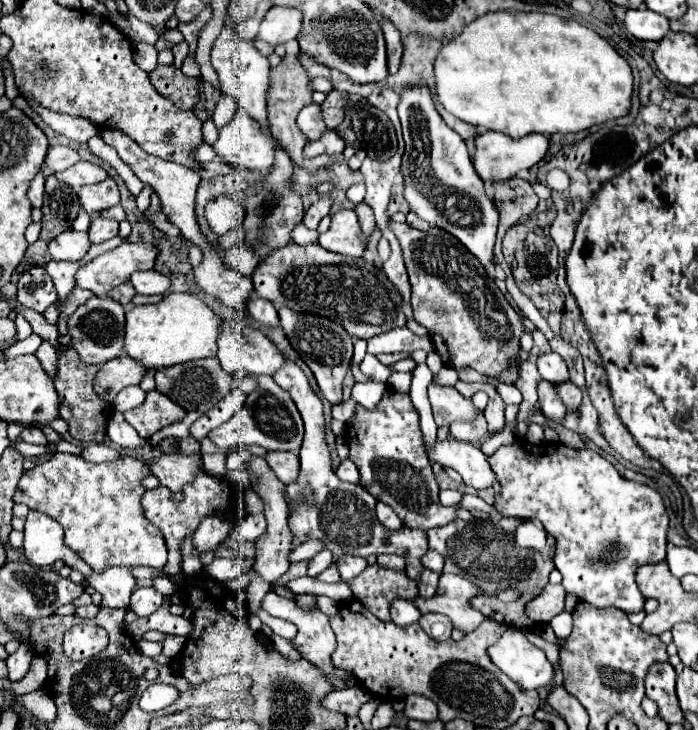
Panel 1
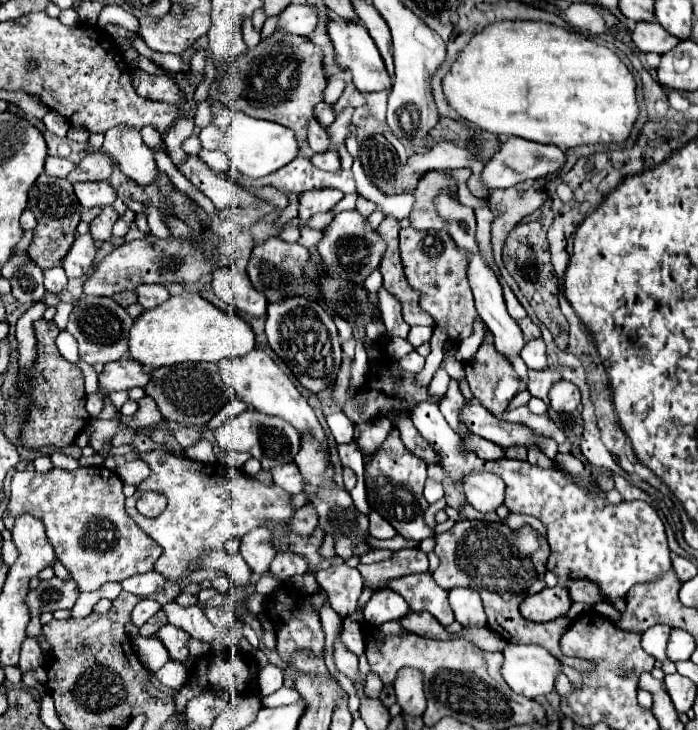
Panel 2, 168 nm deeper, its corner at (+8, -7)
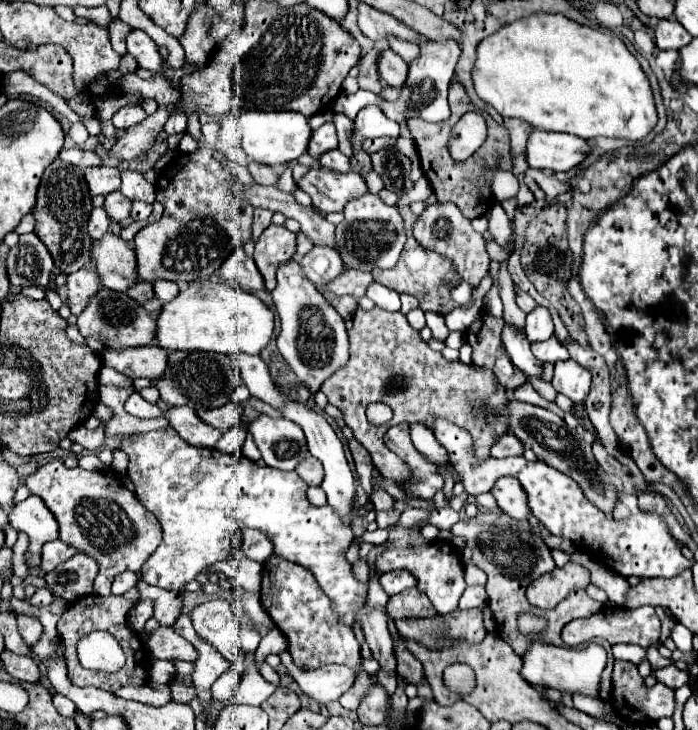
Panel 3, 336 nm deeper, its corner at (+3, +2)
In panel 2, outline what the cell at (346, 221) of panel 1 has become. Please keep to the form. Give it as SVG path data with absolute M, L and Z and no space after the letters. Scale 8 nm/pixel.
M346 210L332 220L328 232L324 234L316 250L322 254L324 262L330 266L334 276L354 284L362 284L370 276L370 272L380 266L380 258L386 246L384 238L380 238L380 234L376 234L376 230L370 228L368 220L358 210Z

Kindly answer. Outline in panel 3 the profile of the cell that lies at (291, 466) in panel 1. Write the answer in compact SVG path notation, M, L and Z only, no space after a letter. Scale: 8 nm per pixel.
M307 455L307 457L295 467L295 473L297 473L307 485L319 485L319 483L321 483L321 477L323 477L323 467L321 467L321 463L319 463L315 457Z

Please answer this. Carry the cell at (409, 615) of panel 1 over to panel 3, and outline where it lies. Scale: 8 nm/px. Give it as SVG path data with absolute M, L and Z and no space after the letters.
M405 571L385 573L385 575L379 577L379 583L381 583L381 587L385 589L385 593L387 593L389 597L393 597L393 595L397 595L397 593L401 593L401 591L411 589L411 587L417 585L415 577L409 575L409 573L405 573Z

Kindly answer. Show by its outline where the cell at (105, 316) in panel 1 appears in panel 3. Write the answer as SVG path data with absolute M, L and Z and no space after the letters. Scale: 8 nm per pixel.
M103 287L89 299L85 309L77 317L77 327L85 339L95 339L95 341L101 341L107 349L123 351L129 347L149 345L153 341L155 319L143 309L143 305L133 301L127 293L121 293L119 297L117 291Z

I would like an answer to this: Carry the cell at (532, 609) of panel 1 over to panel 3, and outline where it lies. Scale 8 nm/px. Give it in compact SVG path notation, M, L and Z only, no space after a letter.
M567 563L561 569L553 569L551 573L533 581L527 589L527 599L531 605L539 609L557 607L571 591L587 589L589 571L577 563Z

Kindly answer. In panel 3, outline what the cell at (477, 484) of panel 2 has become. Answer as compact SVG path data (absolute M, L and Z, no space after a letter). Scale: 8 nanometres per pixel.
M501 477L495 481L491 495L497 501L497 507L511 517L527 519L529 507L525 505L525 491L521 491L521 483L513 477Z

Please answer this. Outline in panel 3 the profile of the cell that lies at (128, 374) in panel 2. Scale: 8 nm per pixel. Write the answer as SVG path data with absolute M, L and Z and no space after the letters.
M155 345L133 347L125 351L105 349L101 353L101 359L105 367L113 367L115 371L127 375L129 379L137 379L137 377L157 379L161 377L167 365L167 353L163 349L157 349Z

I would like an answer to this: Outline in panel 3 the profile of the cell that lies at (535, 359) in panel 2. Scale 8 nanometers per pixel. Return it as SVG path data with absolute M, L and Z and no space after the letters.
M537 307L535 311L531 311L527 315L525 333L531 343L547 341L549 337L553 337L553 321L551 321L551 315L545 307Z

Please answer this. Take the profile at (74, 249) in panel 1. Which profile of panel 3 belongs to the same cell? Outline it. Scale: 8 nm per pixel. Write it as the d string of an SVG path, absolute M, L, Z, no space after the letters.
M105 233L101 239L93 241L91 261L95 263L101 285L107 289L127 291L129 285L137 281L133 249L115 233Z

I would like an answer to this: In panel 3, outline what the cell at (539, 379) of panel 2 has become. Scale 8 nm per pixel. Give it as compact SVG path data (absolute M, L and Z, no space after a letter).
M551 337L549 341L543 341L543 343L531 345L531 351L533 351L533 355L535 355L541 363L557 363L557 361L569 359L567 349L565 349L555 337Z

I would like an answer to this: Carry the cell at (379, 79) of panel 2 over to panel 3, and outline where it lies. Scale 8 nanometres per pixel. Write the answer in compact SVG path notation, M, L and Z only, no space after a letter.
M383 49L377 57L377 73L385 85L401 87L407 77L407 63L391 49Z

